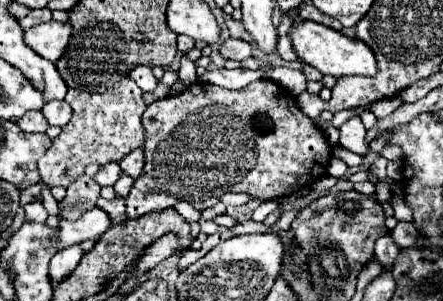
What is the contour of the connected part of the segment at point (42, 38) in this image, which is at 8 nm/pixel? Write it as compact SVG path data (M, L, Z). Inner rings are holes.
M43 22L23 32L23 40L27 42L27 46L51 62L59 60L65 46L69 44L69 38L71 38L69 22L65 24L63 22Z

